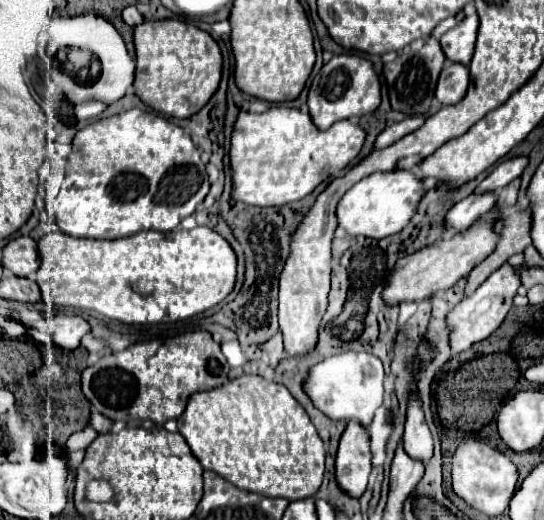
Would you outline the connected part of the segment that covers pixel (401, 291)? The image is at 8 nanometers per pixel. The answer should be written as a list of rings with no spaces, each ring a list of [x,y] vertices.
[[[495,205],[489,213],[481,217],[481,221],[477,221],[467,231],[453,235],[453,239],[447,237],[441,241],[435,241],[433,245],[427,245],[425,249],[399,259],[395,269],[389,275],[387,287],[383,291],[383,301],[387,305],[399,305],[401,301],[419,301],[431,293],[449,289],[461,277],[469,275],[471,269],[475,269],[475,265],[481,263],[487,255],[491,255],[493,249],[497,247],[497,239],[501,235],[501,231],[495,227],[497,217],[499,217],[499,207]]]

